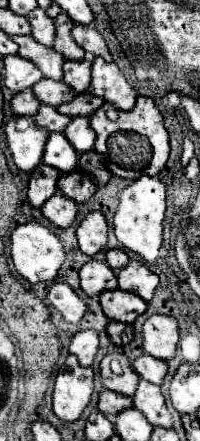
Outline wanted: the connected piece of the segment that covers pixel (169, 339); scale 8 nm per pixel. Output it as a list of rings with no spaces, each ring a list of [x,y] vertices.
[[[152,315],[144,323],[144,351],[158,359],[174,359],[180,339],[178,321],[172,315]]]

